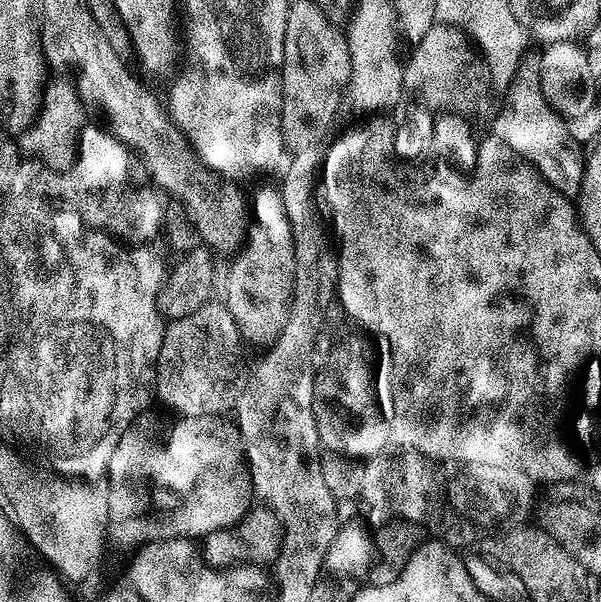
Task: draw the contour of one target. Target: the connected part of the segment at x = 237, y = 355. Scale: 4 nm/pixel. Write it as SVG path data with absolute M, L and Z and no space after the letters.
M216 303L203 304L194 314L186 314L186 318L178 318L165 327L156 363L154 396L166 407L173 408L173 413L224 416L235 409L240 397L246 343L228 305Z

